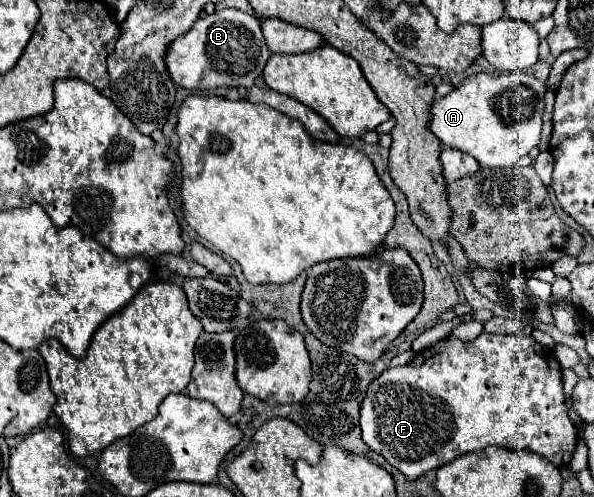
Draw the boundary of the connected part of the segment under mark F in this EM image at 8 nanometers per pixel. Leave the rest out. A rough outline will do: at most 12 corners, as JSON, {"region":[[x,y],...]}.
{"region":[[526,335],[388,367],[364,443],[408,479],[490,445],[570,463],[562,369]]}

